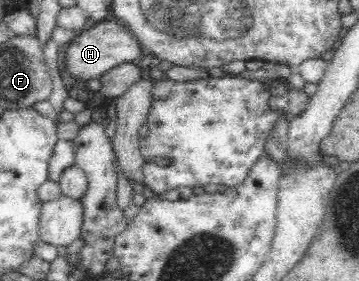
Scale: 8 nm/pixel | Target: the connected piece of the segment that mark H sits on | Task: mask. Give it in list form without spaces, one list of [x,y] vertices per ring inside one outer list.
[[[109,17],[101,22],[88,25],[78,35],[67,44],[64,50],[63,66],[65,73],[75,79],[78,83],[87,84],[91,80],[100,77],[115,68],[122,62],[137,62],[140,58],[140,44],[133,36],[128,26],[122,22]]]

